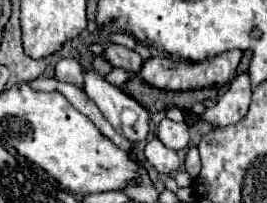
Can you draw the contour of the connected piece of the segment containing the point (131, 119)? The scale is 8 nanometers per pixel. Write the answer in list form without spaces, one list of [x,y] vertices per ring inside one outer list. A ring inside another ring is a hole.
[[[91,68],[85,74],[85,94],[99,106],[107,122],[131,144],[143,142],[149,134],[149,112],[119,86],[109,84]]]

